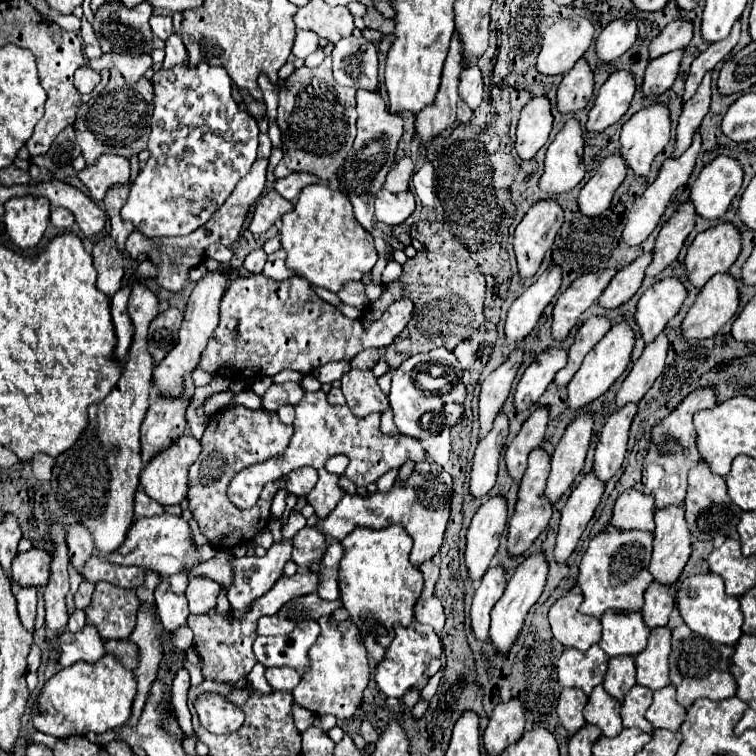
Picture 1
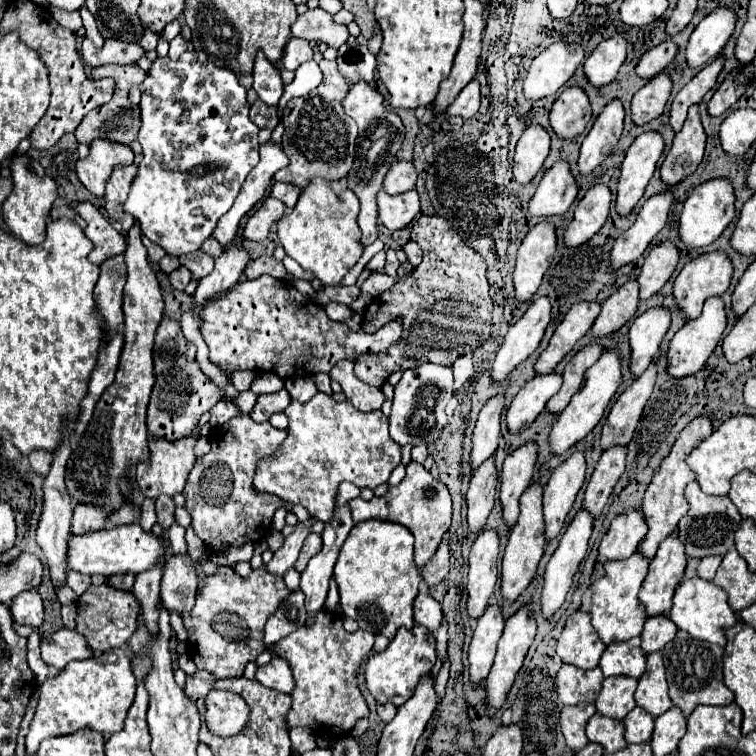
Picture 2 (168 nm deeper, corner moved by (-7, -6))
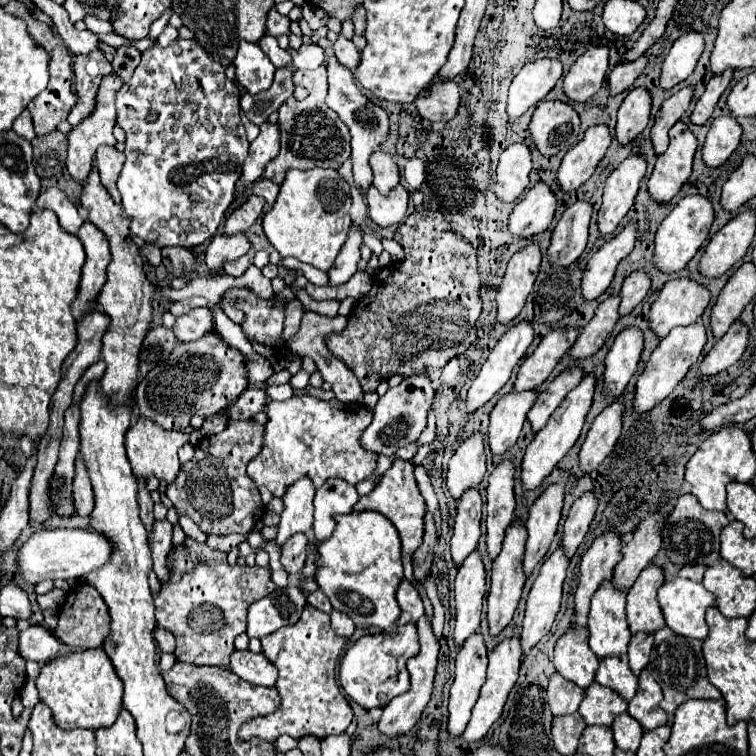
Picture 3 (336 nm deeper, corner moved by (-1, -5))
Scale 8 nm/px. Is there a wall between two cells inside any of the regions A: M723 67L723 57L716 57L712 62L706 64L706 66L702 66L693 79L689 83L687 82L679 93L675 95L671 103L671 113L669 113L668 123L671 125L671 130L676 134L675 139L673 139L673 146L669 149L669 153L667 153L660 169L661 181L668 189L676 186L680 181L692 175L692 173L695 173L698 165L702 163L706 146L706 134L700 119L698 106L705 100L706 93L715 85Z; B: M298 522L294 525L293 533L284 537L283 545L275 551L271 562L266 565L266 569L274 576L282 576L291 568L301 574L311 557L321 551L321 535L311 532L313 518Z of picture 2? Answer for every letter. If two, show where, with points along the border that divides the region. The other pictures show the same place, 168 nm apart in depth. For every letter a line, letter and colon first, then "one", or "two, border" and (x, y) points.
A: two, border (698, 105), (693, 104), (687, 110), (681, 128), (676, 133)
B: two, border (311, 532), (300, 546), (294, 567)

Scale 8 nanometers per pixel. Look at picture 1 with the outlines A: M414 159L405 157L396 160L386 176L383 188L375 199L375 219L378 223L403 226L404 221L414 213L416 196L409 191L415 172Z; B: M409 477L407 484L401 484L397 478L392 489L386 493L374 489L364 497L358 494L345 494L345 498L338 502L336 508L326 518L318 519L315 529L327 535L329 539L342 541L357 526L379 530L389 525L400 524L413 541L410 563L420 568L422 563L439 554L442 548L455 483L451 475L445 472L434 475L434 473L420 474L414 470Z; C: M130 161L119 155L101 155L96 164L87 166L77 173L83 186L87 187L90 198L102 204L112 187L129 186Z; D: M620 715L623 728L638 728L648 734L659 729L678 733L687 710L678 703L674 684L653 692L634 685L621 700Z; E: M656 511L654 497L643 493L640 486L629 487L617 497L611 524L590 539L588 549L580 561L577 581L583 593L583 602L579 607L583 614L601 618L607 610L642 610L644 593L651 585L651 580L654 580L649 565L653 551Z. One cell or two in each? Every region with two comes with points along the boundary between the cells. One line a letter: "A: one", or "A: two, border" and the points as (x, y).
A: two, border (383, 188), (391, 192), (408, 190)
B: one
C: one
D: two, border (653, 692), (651, 702), (645, 711), (645, 719), (655, 729)
E: two, border (611, 523), (618, 529), (642, 529), (652, 532)

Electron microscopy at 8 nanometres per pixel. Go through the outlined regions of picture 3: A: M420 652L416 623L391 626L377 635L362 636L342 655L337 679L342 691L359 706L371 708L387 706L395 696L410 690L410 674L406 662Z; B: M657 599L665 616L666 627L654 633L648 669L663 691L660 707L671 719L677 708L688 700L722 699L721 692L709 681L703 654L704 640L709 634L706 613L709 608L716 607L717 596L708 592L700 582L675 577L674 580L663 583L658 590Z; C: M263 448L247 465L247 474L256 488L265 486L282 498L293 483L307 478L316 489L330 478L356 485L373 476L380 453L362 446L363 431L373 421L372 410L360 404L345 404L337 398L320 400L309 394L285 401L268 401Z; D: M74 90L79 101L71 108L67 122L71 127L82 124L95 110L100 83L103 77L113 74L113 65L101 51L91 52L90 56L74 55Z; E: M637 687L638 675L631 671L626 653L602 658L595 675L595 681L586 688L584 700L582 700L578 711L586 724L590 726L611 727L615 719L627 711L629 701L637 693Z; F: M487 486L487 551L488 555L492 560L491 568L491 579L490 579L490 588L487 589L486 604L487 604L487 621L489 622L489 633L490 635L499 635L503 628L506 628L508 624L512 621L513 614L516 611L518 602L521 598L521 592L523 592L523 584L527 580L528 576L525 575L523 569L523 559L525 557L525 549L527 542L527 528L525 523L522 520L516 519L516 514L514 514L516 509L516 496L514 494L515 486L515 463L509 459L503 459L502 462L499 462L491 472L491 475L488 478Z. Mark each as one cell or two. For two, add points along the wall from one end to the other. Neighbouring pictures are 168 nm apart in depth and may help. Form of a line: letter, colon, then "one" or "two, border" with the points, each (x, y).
A: one
B: two, border (666, 627), (670, 627), (681, 635), (703, 641)
C: one
D: one
E: two, border (595, 681), (618, 691), (628, 701)
F: two, border (515, 518), (505, 529), (501, 549), (494, 559)

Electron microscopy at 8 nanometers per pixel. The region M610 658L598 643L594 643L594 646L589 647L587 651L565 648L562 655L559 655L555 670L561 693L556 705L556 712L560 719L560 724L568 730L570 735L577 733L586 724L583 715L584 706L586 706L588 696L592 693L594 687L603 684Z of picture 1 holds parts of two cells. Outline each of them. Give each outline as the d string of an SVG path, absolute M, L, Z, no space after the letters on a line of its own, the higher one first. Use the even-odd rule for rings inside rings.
M598 643L587 651L565 648L555 664L559 687L576 687L589 696L594 687L603 684L610 658Z
M576 687L561 688L561 693L556 705L556 712L560 724L568 730L570 735L577 733L586 724L583 715L584 706L588 695Z

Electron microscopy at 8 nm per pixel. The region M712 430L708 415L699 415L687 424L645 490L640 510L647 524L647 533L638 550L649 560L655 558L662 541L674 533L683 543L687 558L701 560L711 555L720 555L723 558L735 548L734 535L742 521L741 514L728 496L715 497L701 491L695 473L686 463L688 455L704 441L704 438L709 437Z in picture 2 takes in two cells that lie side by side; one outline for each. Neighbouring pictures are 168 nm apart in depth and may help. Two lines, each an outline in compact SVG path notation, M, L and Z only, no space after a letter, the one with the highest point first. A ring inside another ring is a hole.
M699 415L691 423L687 424L681 430L677 440L675 440L669 456L662 461L660 469L655 472L651 483L647 486L647 490L645 490L640 510L647 524L647 533L645 534L645 538L641 540L638 550L649 560L655 558L657 549L662 541L676 532L679 520L688 511L689 505L687 504L687 500L685 500L685 488L687 488L689 482L696 480L696 475L689 468L686 459L697 448L699 443L704 441L704 438L709 437L712 430L712 423L708 415Z
M696 480L687 484L684 494L689 508L686 515L679 520L675 534L683 543L687 558L701 560L711 555L720 555L723 558L735 548L734 535L742 521L738 509L728 496L715 497L701 491Z

